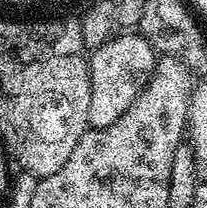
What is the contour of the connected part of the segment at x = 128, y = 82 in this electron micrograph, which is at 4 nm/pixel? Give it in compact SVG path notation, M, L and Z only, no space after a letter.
M133 30L114 35L107 43L92 49L88 55L91 84L89 128L106 128L125 113L127 106L131 106L131 102L135 102L135 98L144 90L145 84L152 78L159 56L148 37Z

